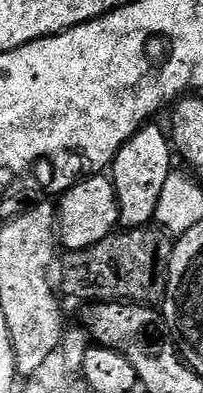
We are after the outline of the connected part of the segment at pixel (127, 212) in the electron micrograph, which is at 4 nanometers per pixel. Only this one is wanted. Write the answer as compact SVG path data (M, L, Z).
M152 125L141 126L133 138L126 140L126 144L122 144L122 148L114 156L110 167L112 187L116 190L116 200L120 209L119 225L130 230L147 226L155 219L162 188L174 170L174 147L169 135L165 131L163 134L158 127Z

